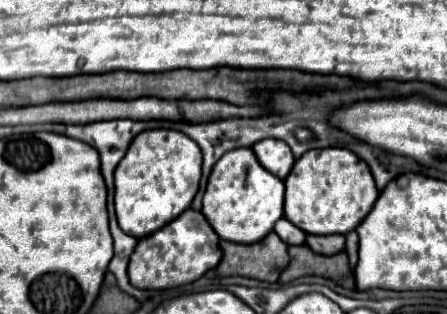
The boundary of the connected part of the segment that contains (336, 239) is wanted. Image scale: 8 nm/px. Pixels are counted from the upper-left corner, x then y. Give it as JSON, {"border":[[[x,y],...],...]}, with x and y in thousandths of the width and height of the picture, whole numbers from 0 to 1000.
{"border":[[[687,748],[687,780],[714,812],[754,812],[772,793],[767,748]]]}

